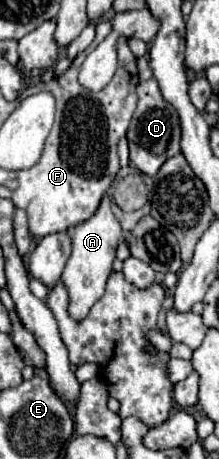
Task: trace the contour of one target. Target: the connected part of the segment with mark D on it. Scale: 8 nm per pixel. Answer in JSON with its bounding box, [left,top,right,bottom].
[126,78,180,176]

